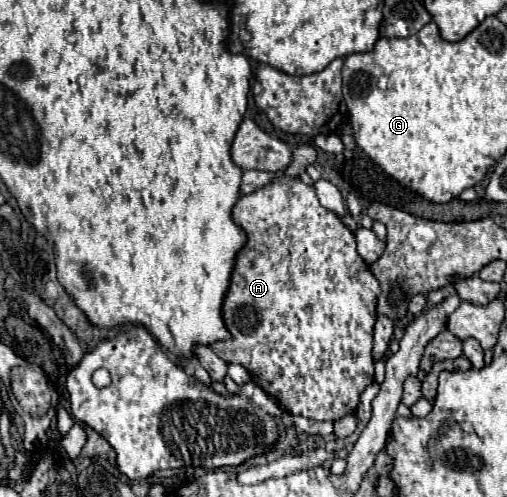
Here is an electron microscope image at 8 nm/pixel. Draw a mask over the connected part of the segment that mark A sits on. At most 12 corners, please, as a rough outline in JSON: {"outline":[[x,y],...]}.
{"outline":[[283,172],[241,196],[227,364],[289,414],[373,382],[379,280]]}

